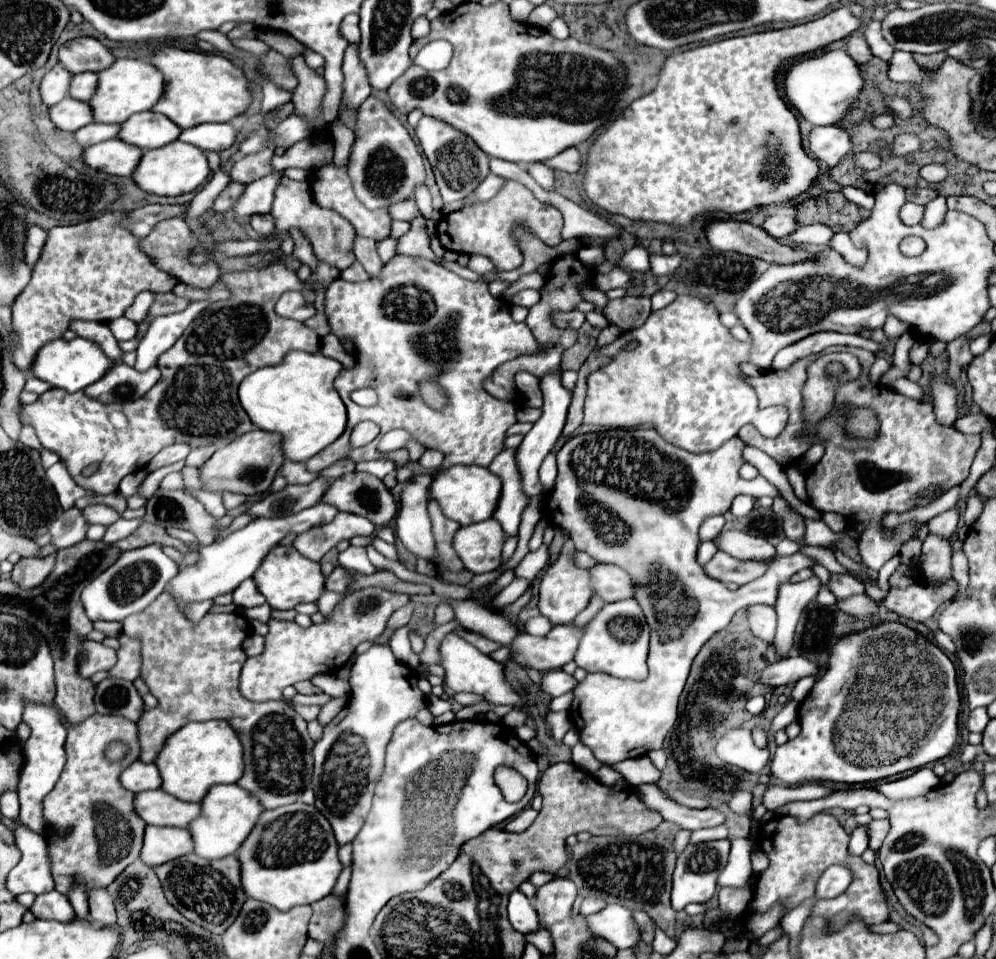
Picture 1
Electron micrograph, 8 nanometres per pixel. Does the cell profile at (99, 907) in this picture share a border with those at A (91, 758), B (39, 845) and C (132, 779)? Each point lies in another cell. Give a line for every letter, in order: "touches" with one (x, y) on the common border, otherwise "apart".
A: touches (96, 889)
B: apart
C: apart

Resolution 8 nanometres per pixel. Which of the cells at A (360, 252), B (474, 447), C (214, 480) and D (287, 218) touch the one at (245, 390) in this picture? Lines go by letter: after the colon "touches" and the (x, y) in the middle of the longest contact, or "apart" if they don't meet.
A: apart
B: touches (346, 416)
C: touches (280, 439)
D: apart

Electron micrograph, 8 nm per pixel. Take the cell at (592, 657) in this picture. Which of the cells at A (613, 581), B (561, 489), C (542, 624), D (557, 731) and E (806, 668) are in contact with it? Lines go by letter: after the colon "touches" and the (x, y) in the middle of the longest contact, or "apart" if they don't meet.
A: touches (619, 600)
B: touches (648, 651)
C: apart
D: apart
E: apart

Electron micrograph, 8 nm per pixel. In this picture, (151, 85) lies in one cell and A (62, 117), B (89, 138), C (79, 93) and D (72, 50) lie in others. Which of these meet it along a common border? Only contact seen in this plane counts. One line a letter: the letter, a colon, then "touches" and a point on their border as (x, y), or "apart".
A: touches (90, 110)
B: touches (106, 123)
C: touches (95, 88)
D: touches (106, 67)

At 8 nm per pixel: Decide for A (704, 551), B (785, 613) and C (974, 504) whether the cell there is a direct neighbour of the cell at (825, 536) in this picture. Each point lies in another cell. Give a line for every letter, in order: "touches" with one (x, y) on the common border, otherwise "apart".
A: apart
B: apart
C: apart

